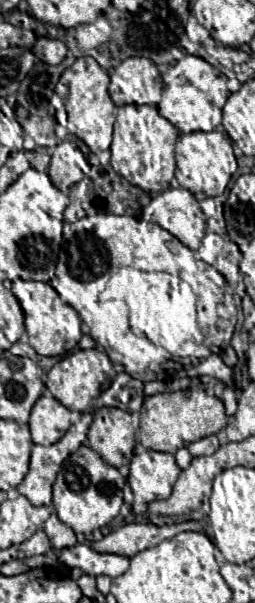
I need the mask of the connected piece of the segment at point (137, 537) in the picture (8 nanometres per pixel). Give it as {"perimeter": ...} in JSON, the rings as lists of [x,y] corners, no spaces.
{"perimeter":[[[182,522],[172,526],[152,526],[152,524],[124,524],[122,528],[106,534],[102,540],[90,546],[102,554],[120,554],[132,558],[134,554],[160,544],[166,538],[174,538],[184,530],[200,530],[200,522]]]}

